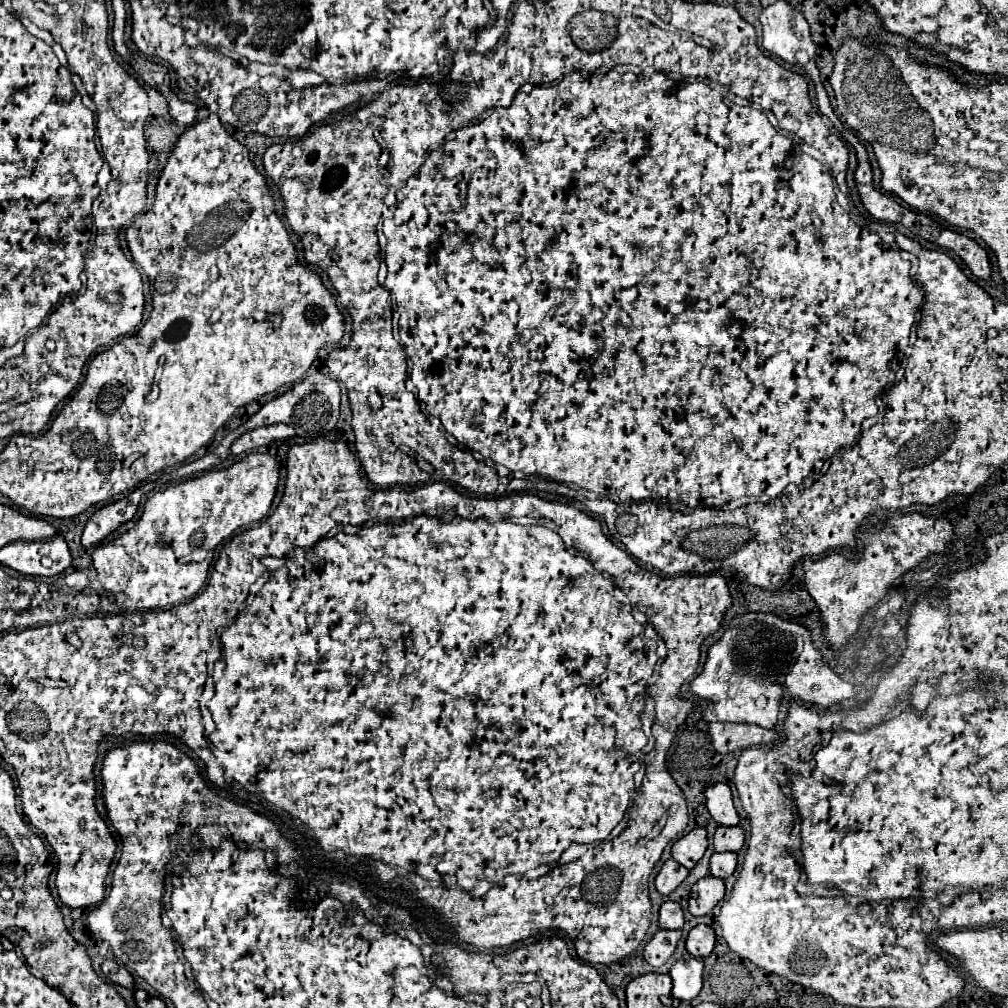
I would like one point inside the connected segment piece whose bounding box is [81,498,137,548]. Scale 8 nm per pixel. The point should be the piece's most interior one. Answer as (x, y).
(103, 522)

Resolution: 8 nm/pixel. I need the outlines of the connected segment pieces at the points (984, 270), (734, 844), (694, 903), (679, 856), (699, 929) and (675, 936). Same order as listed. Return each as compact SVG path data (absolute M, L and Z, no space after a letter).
M943 230L937 238L935 244L947 250L953 250L977 278L989 278L991 276L991 266L987 260L985 250L971 238L957 234L953 230Z
M719 826L717 828L715 842L713 842L715 852L739 852L743 844L745 844L745 832L741 826L733 826L733 828Z
M705 876L691 888L689 898L689 912L693 916L705 916L709 914L725 896L725 884L719 878Z
M693 828L689 834L679 838L673 844L673 860L685 868L693 868L707 850L707 832L705 828Z
M707 924L695 926L687 936L687 952L695 958L707 958L715 948L715 932Z
M659 930L645 946L645 952L643 952L643 958L653 966L653 968L659 968L663 966L671 954L675 952L675 946L681 938L681 932L677 930Z

